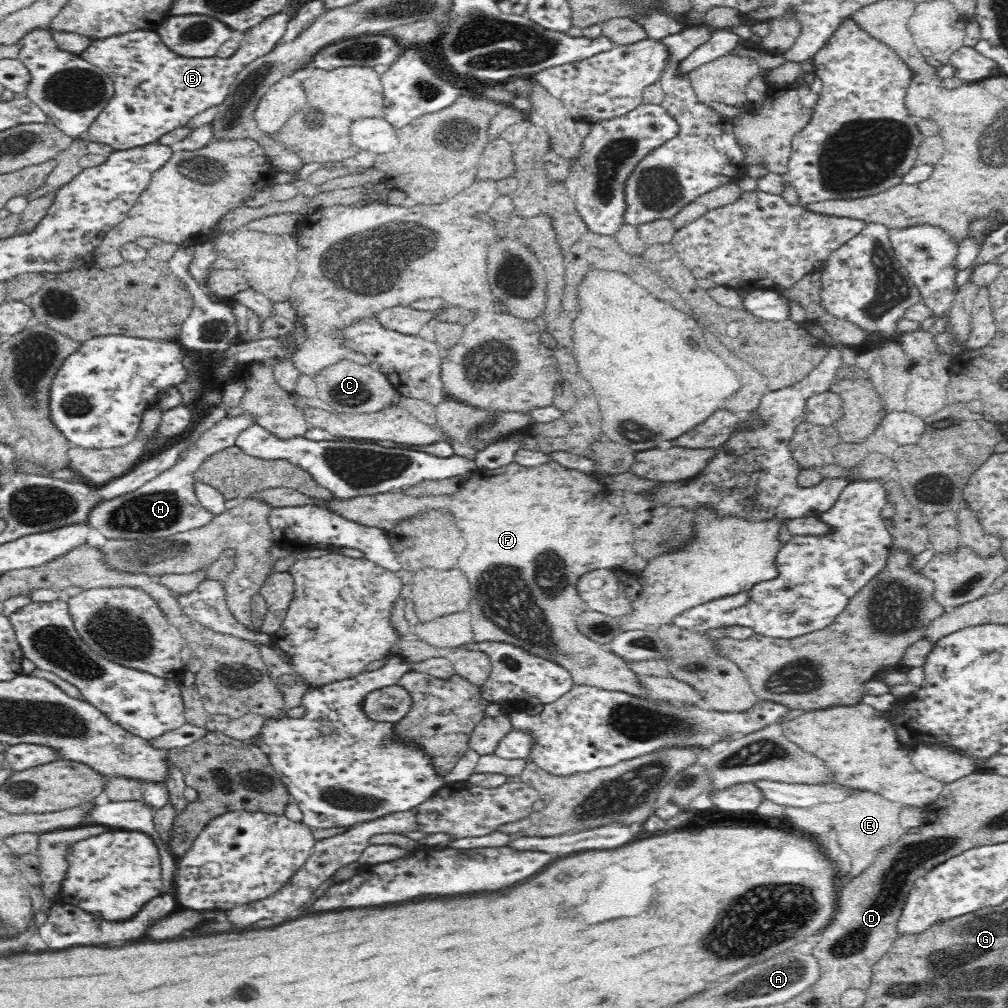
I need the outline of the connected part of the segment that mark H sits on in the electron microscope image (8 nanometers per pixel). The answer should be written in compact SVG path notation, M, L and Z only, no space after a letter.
M251 412L224 417L204 432L182 461L176 463L171 469L149 480L136 492L98 503L89 512L87 523L97 528L106 537L106 543L97 547L102 551L102 561L106 566L117 571L146 573L157 579L169 574L190 574L198 570L206 570L210 564L218 560L228 548L224 548L222 528L216 528L216 522L213 521L216 520L215 514L208 512L194 493L195 472L208 456L232 446L243 430L254 425L258 425L257 418Z

